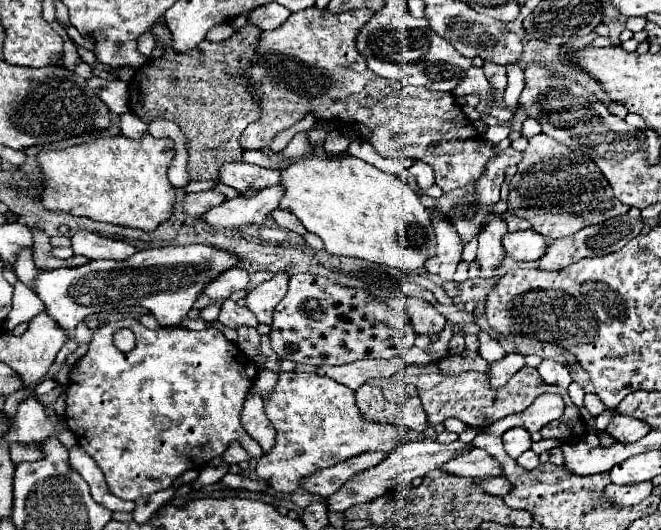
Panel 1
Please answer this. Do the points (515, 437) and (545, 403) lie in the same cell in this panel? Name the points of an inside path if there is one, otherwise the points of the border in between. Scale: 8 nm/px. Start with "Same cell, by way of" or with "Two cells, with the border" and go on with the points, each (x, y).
Two cells, with the border (502, 437), (504, 435), (504, 432), (507, 432), (508, 430), (510, 430), (510, 428), (521, 427), (525, 428), (530, 433)

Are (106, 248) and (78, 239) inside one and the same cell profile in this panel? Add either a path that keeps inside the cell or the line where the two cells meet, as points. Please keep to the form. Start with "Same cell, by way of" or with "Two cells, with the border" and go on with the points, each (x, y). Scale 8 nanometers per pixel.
Same cell, by way of (100, 250)

